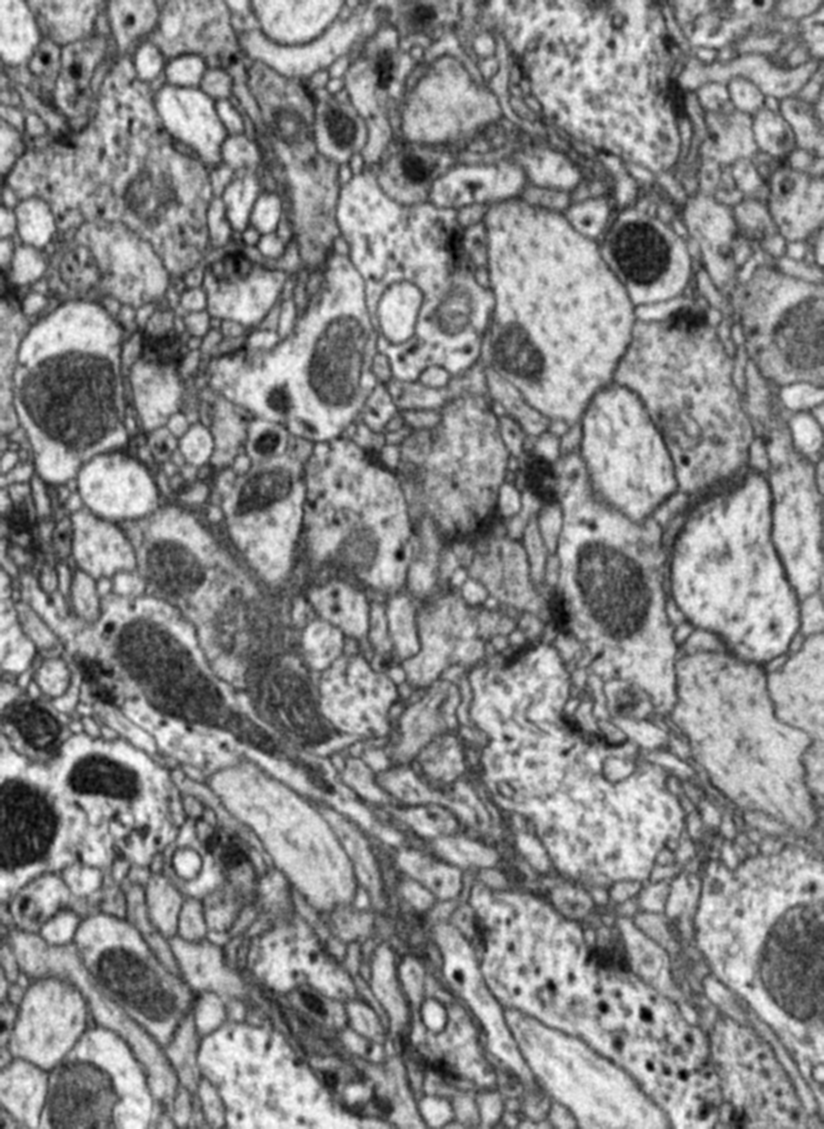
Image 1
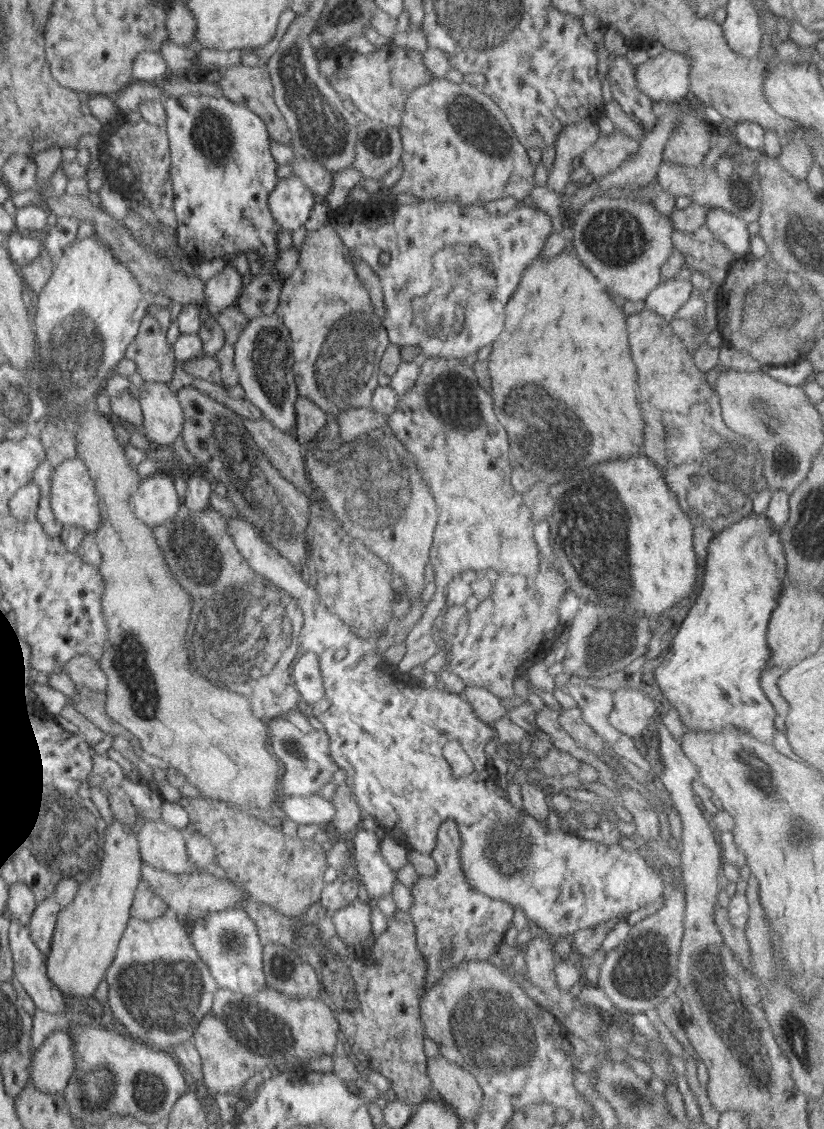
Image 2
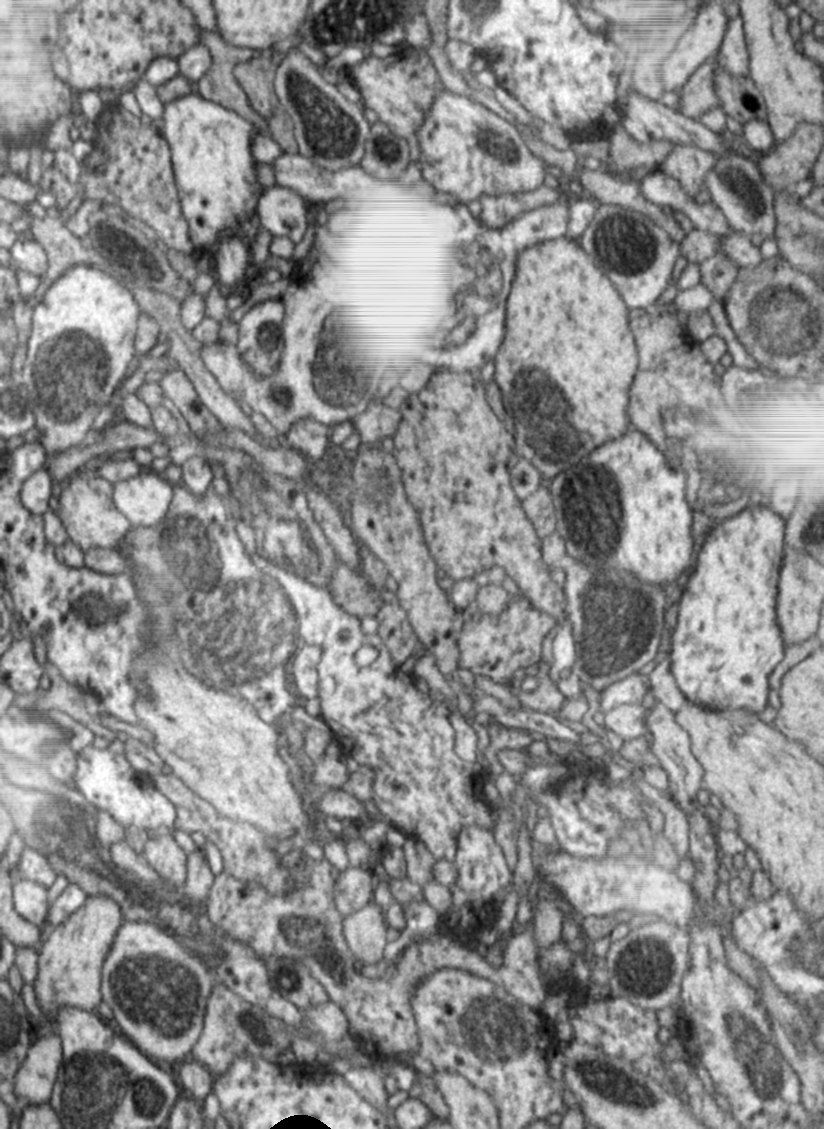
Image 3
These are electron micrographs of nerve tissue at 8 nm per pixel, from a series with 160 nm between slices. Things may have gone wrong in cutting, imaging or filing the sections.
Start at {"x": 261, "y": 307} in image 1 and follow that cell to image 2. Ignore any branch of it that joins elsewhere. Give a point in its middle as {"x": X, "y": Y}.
{"x": 263, "y": 356}

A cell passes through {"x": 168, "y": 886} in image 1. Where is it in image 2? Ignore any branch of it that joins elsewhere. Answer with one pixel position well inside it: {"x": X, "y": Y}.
{"x": 160, "y": 844}

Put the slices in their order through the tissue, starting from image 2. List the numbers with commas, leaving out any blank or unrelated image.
2, 3, 1

